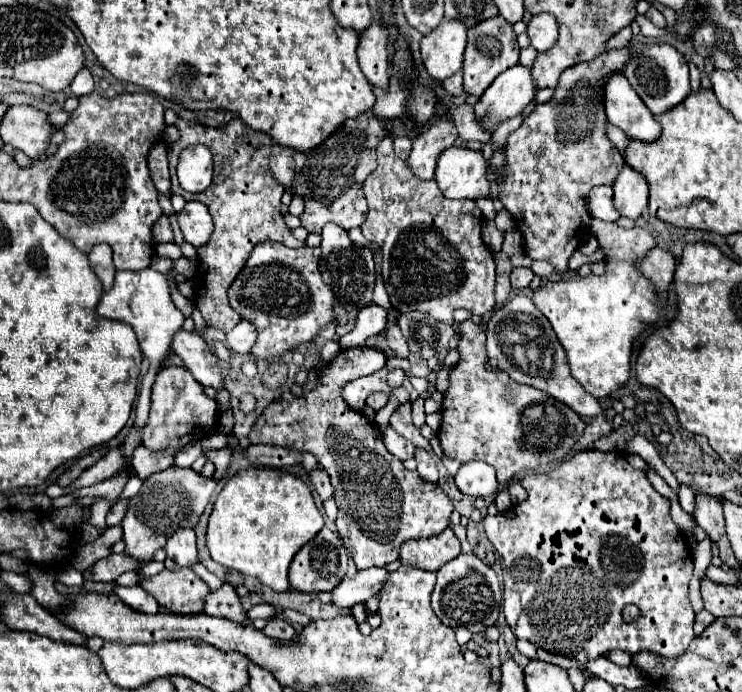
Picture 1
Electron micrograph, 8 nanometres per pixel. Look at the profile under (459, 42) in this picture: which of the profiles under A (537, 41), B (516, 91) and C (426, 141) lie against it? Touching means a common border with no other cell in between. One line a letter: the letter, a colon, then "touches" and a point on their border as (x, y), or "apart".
A: apart
B: apart
C: apart

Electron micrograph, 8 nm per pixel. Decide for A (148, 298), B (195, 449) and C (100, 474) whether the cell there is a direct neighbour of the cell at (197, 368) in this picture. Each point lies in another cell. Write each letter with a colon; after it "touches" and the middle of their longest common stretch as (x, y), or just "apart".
A: touches (172, 338)
B: apart
C: apart

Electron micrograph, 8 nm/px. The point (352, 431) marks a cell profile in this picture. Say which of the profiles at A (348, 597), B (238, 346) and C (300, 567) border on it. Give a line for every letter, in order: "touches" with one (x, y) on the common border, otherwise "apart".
A: touches (370, 567)
B: apart
C: touches (344, 543)

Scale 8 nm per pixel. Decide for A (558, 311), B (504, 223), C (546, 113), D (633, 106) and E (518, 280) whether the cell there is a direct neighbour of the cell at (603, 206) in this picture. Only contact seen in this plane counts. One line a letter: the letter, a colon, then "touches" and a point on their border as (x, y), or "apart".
A: touches (603, 220)
B: apart
C: touches (588, 195)
D: apart
E: apart

